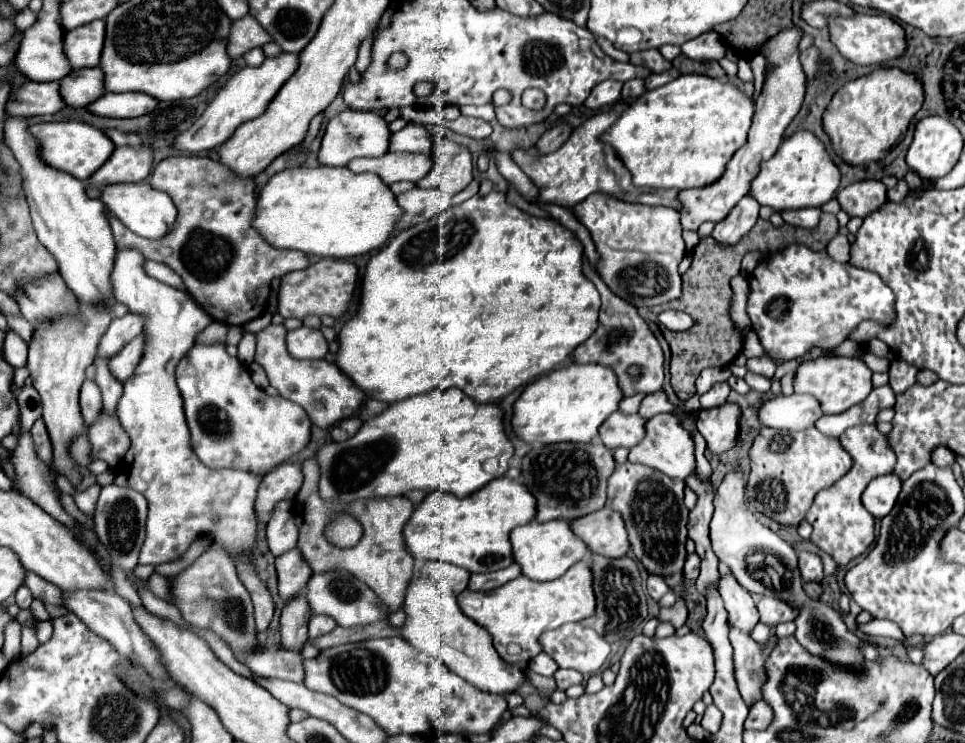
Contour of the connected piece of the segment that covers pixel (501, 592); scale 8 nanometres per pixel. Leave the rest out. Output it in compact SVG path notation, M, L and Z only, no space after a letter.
M590 557L580 559L574 563L562 577L554 581L532 581L524 575L512 579L510 583L486 591L486 593L472 593L464 591L458 597L458 605L472 621L482 625L494 641L498 655L508 663L528 663L532 657L538 655L538 637L544 631L558 629L570 621L582 621L594 615L596 597L594 597L594 575L590 571Z

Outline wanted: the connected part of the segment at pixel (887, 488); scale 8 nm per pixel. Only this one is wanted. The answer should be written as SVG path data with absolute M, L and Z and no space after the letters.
M892 473L874 479L862 493L862 503L864 507L874 515L874 517L884 517L892 511L896 497L900 493L900 479Z

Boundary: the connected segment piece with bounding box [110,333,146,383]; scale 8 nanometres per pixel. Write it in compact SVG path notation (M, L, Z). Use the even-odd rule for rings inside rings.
M142 333L142 335L138 335L138 337L134 337L120 353L116 353L116 355L110 359L110 371L112 371L114 377L120 379L122 383L124 383L124 381L134 373L134 369L138 367L140 359L142 359L142 355L144 355L144 347L146 347L144 341L146 341L146 339L144 339L144 333Z

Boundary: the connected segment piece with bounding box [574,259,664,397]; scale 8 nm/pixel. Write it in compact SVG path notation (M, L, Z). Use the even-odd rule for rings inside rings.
M583 259L584 275L596 285L600 297L602 297L602 307L600 307L600 321L598 321L598 329L594 331L594 335L590 339L586 339L586 343L578 345L574 351L574 359L578 363L604 363L608 367L614 369L614 373L618 375L618 383L624 391L626 397L636 395L636 393L654 393L658 389L662 389L662 381L664 381L664 353L662 347L658 343L658 339L654 337L654 333L650 331L648 323L638 315L638 309L632 303L626 303L624 299L618 299L618 295L614 295L604 281L596 275L591 268L587 259ZM636 365L640 367L640 377L634 379L628 369Z

